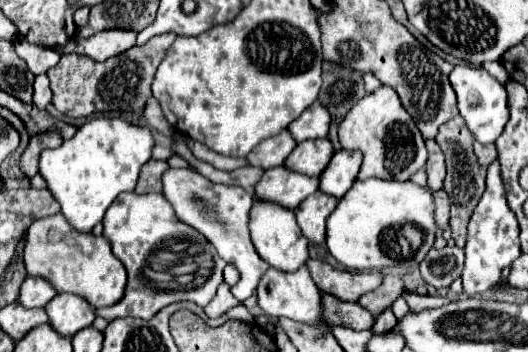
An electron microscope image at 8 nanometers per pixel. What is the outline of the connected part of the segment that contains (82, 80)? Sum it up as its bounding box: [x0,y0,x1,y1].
[46,34,176,118]

